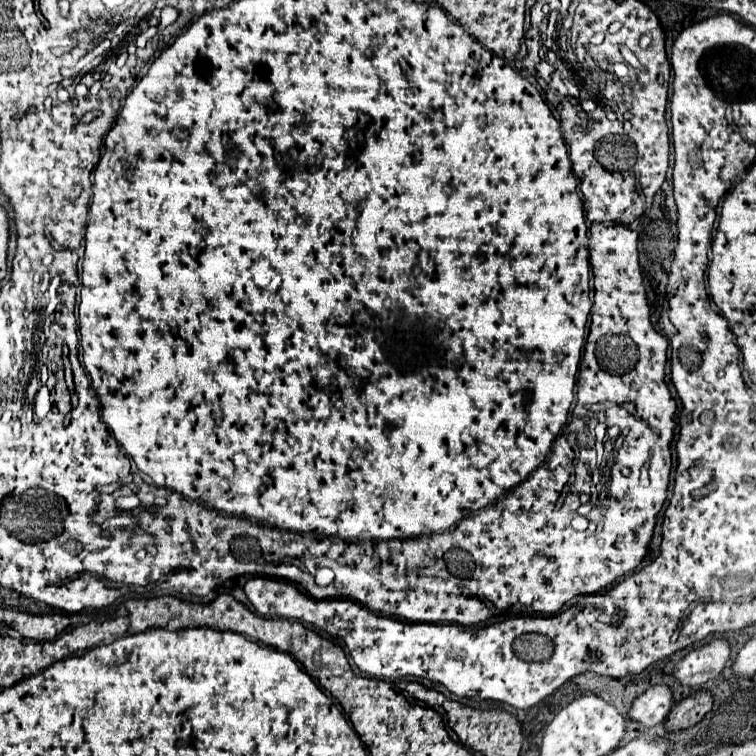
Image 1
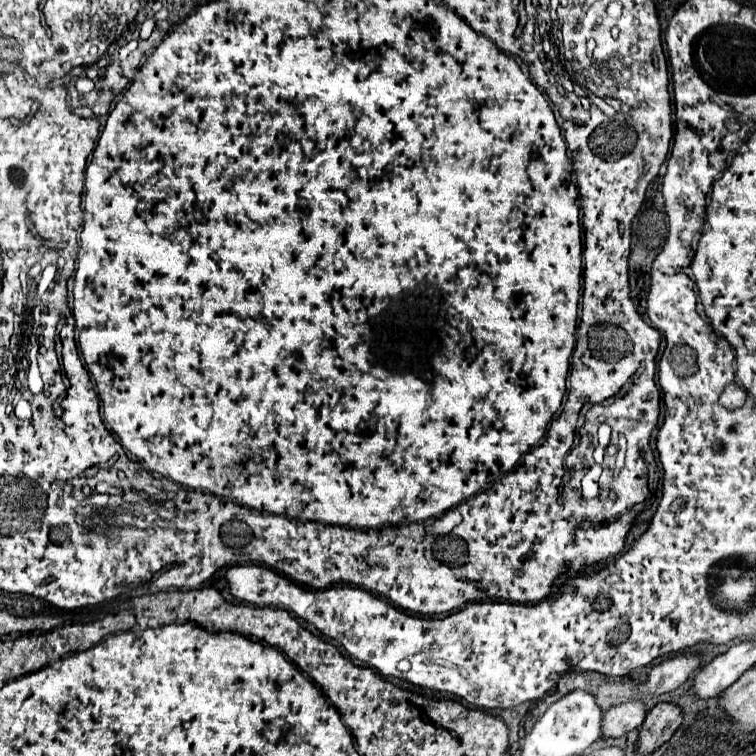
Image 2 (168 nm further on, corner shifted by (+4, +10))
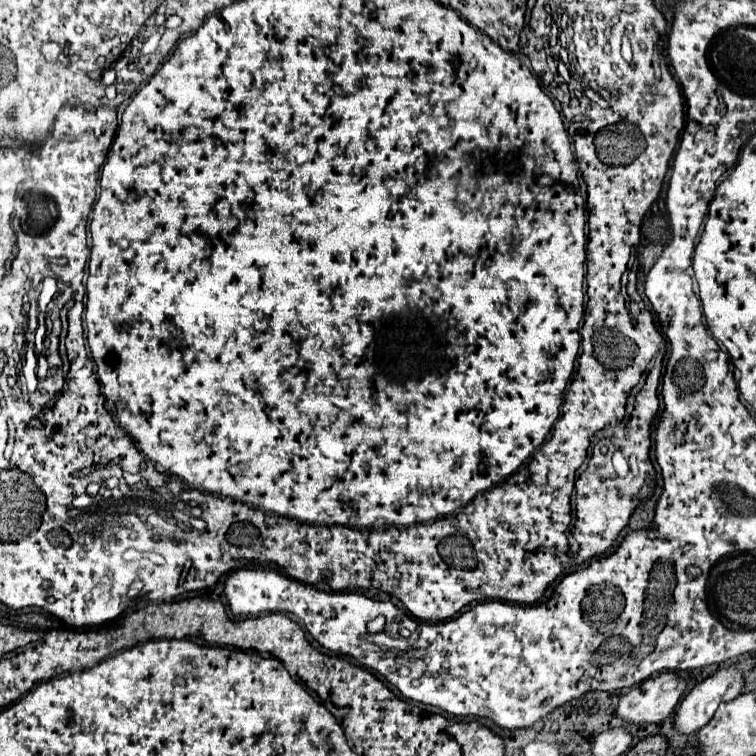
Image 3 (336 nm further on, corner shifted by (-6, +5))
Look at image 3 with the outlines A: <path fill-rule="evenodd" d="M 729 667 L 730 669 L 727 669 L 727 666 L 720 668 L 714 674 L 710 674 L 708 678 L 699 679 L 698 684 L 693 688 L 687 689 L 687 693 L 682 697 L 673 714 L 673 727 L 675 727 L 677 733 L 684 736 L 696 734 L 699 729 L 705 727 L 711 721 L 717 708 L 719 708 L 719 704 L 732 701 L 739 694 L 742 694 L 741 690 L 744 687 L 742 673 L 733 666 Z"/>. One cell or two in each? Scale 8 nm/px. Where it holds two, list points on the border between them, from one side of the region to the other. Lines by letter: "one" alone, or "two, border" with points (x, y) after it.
A: one

